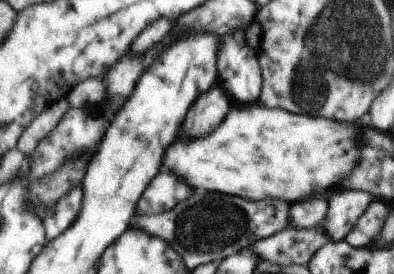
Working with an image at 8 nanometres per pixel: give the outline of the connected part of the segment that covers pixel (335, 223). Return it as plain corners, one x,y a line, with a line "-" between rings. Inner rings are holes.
340,189
327,197
327,216
322,222
332,242
343,241
376,197
357,189

